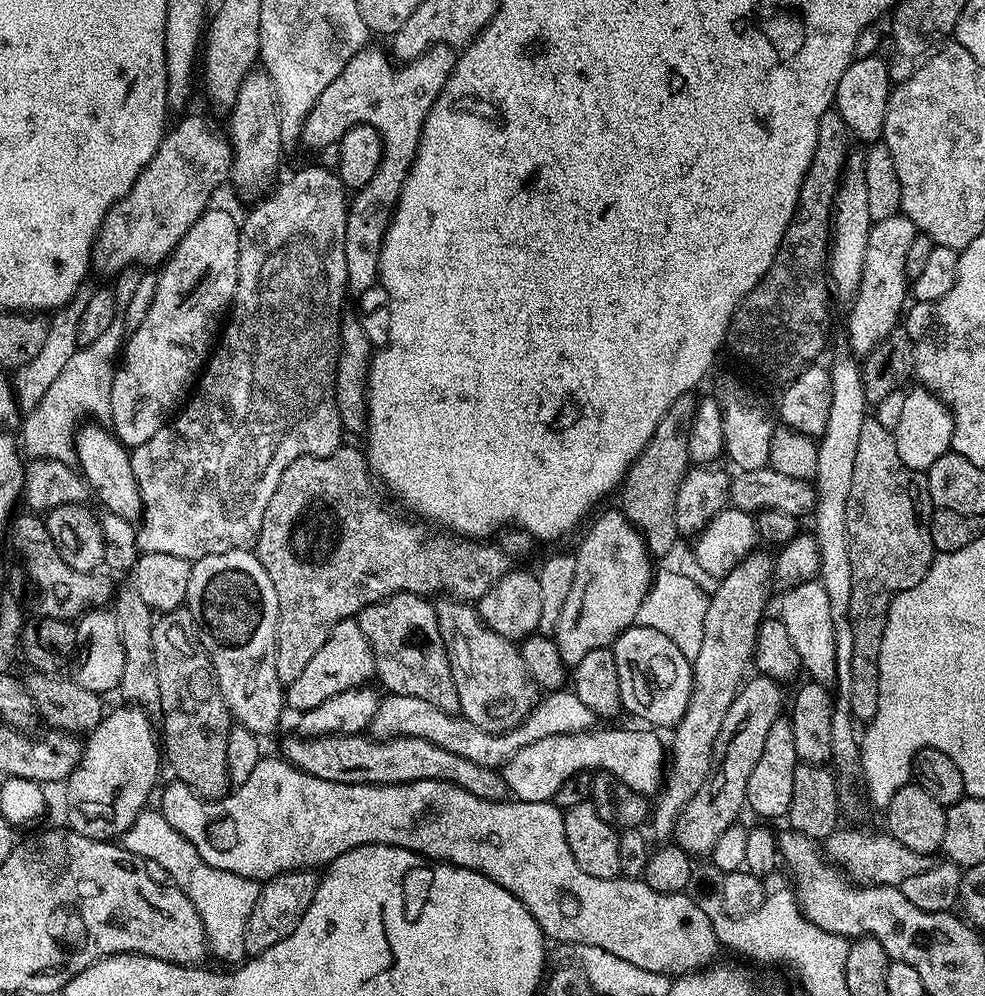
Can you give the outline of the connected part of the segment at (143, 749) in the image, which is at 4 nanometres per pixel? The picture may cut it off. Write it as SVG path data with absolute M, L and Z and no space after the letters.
M120 706L107 713L95 729L87 733L84 743L84 753L78 766L68 775L68 820L67 827L82 834L86 838L95 840L115 841L123 837L130 826L138 818L140 812L149 807L148 795L155 793L158 788L156 779L160 776L162 768L162 748L158 743L158 736L152 733L153 721L149 720L143 708L135 706Z

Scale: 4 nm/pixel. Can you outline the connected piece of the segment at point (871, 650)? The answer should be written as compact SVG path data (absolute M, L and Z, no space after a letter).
M874 418L862 422L858 437L858 454L854 458L854 478L850 478L850 494L846 498L846 530L850 530L850 618L854 630L854 659L851 667L850 710L857 721L867 722L878 714L878 658L882 654L882 634L886 630L888 607L900 592L910 590L926 578L936 547L930 538L933 514L928 477L915 472L898 458L896 433Z

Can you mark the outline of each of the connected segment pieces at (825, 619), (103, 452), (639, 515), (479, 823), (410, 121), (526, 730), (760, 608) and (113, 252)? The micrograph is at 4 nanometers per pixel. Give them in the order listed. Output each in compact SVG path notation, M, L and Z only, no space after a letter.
M807 580L804 584L787 589L783 595L778 618L786 626L790 642L794 642L794 650L798 650L801 669L809 672L812 675L809 677L817 684L835 685L834 618L830 614L830 598L826 598L826 590L816 580Z
M81 427L75 433L75 463L78 465L78 471L90 492L93 492L104 503L103 511L105 513L118 518L126 518L133 522L139 521L142 511L140 507L140 491L134 478L132 457L129 449L121 444L107 427L93 427Z
M689 394L679 396L662 414L658 430L642 450L642 454L628 467L622 481L624 505L622 511L631 524L644 535L644 541L653 557L664 556L678 541L676 523L674 522L674 502L678 502L678 486L688 472L692 455L690 454L690 430L692 420L696 417L697 397Z
M273 754L273 756L265 755L260 759L258 766L254 766L250 778L246 778L246 782L242 782L239 786L233 787L228 795L223 796L220 800L201 800L196 792L190 790L190 786L186 786L181 780L173 779L171 783L166 785L165 788L163 785L158 792L158 797L160 796L158 811L166 818L166 822L170 822L170 826L174 830L178 830L178 834L182 834L182 838L186 838L192 843L194 850L198 850L198 854L207 864L218 870L230 870L230 874L238 874L242 878L263 882L273 880L275 876L280 876L283 872L320 870L331 864L333 860L337 860L346 850L354 850L358 846L385 844L386 846L417 852L419 856L427 856L433 862L455 864L458 868L469 868L486 878L496 880L503 888L510 890L510 894L514 894L514 898L518 898L518 902L522 902L522 906L526 906L530 910L530 914L538 922L538 926L544 931L544 935L549 941L561 940L564 944L572 944L571 946L582 944L598 946L598 950L606 950L606 954L614 954L618 958L623 958L625 962L633 963L634 966L642 966L642 970L660 972L669 978L679 978L688 975L690 972L701 971L717 959L715 956L718 943L714 934L714 926L707 914L700 908L699 903L695 899L692 901L688 894L684 892L662 894L650 887L649 884L644 883L643 879L640 878L607 880L586 874L586 870L582 870L582 866L578 866L578 862L574 862L574 854L570 854L570 850L565 845L564 812L552 802L528 802L515 798L487 800L486 798L478 798L474 794L462 790L462 786L451 784L445 780L415 780L405 784L326 782L326 778L316 778L314 774L306 774L301 768L295 768L293 764L289 764L287 760L276 754Z
M434 44L417 60L407 61L395 72L389 53L372 47L364 47L350 58L346 70L342 70L342 74L338 74L322 94L318 94L318 102L314 102L314 110L310 110L306 118L308 124L312 124L312 120L328 120L328 140L334 146L339 145L340 136L356 124L369 124L382 138L384 153L382 162L378 162L378 174L374 174L374 178L370 178L370 182L351 197L348 206L346 274L347 291L352 294L377 287L382 242L396 212L402 186L412 169L426 114L446 86L457 57L447 44Z
M561 690L559 692L549 692L537 703L532 713L524 719L523 724L518 724L506 732L487 732L474 722L464 719L459 714L443 712L438 710L438 706L430 706L430 702L422 702L422 698L410 698L409 696L385 695L378 706L378 714L374 714L371 735L376 738L391 738L393 736L413 736L422 738L426 742L434 742L434 746L442 746L442 750L450 750L450 754L462 754L462 758L470 758L470 762L478 762L478 766L499 769L518 750L522 750L532 742L537 742L540 738L547 738L551 735L570 734L571 732L587 732L597 723L598 717L591 712L583 702L578 702L576 693L571 690Z
M763 550L751 552L738 566L734 566L734 570L730 570L730 574L719 577L717 584L720 585L708 596L698 658L690 662L692 697L686 707L686 714L671 733L672 746L670 742L670 759L666 764L663 787L655 797L654 807L650 812L651 835L656 835L660 842L673 839L682 810L688 805L690 798L694 798L694 794L702 790L712 774L722 721L726 719L726 710L730 710L730 702L734 702L736 693L749 675L756 651L756 635L766 616L764 607L768 604L768 595L774 589L773 557L768 557Z
M188 116L176 125L171 125L164 141L158 146L154 158L138 174L134 186L106 214L102 226L92 243L91 267L104 276L115 278L127 268L160 266L171 256L178 242L198 222L198 218L207 212L213 203L212 195L223 186L232 175L232 145L229 137L220 132L204 116Z

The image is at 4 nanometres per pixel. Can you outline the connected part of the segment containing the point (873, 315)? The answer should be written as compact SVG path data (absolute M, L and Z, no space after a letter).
M903 214L873 223L868 235L866 258L862 262L862 282L858 286L856 296L850 301L849 308L852 309L848 312L848 344L853 348L853 350L851 349L853 353L867 354L870 350L874 350L874 346L878 346L878 342L882 342L882 338L886 338L898 326L899 320L896 319L899 316L901 319L906 308L904 299L907 301L910 296L910 281L905 267L906 252L916 236L917 230L914 222L910 222L910 218L906 218Z

